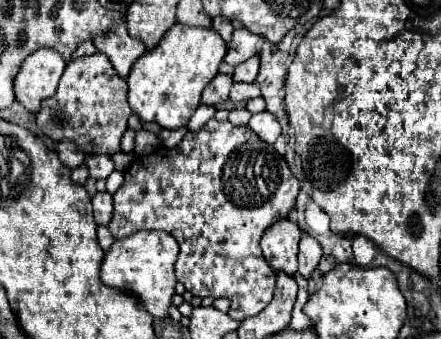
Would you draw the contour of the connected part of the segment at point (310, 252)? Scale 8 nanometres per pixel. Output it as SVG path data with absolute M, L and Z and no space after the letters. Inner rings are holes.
M303 235L301 243L299 243L299 273L309 279L311 273L317 269L321 259L321 245L311 237L311 235Z

